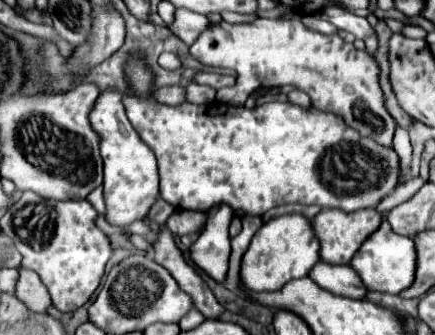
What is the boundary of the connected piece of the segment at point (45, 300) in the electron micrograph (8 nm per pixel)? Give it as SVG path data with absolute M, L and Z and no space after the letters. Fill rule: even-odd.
M21 269L19 283L17 283L17 297L31 309L33 313L47 313L47 309L53 305L51 297L47 293L47 287L41 283L41 279L29 271Z

